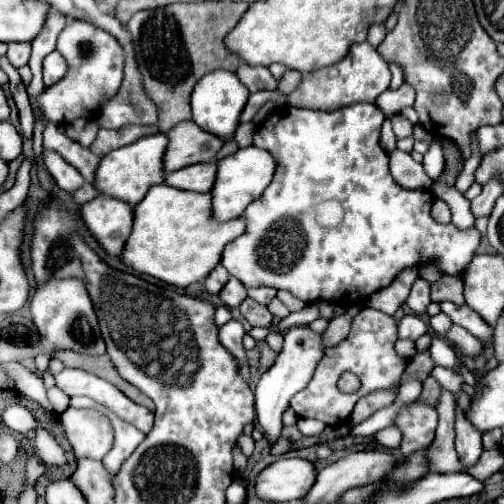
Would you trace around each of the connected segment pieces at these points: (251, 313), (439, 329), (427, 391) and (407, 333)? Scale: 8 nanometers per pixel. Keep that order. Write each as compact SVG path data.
M245 299L241 303L241 315L251 323L251 325L257 325L257 327L269 327L273 323L273 315L269 313L269 309L265 305L259 305L257 301L253 299Z
M437 313L437 315L433 315L431 319L429 319L429 325L431 325L431 329L437 333L437 335L445 335L447 333L447 329L453 325L453 321L447 317L447 315L443 315L443 313Z
M429 375L429 377L422 383L421 395L424 394L425 403L436 407L439 401L440 393L441 386L431 375Z
M405 315L399 321L399 339L409 339L409 341L417 341L423 333L427 333L429 327L425 325L425 321L417 315Z

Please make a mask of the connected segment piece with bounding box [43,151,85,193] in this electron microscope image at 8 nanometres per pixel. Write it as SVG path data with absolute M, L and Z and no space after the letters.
M43 151L43 159L45 159L45 165L47 165L49 173L53 175L55 183L57 183L63 191L73 193L73 191L77 191L79 187L83 187L83 183L85 183L83 175L81 175L75 167L71 167L61 155L57 155L57 153L53 153L53 151Z

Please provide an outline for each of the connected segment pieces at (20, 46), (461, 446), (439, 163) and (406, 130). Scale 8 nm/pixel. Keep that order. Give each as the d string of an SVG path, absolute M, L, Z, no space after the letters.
M11 43L7 51L7 59L11 61L13 67L23 67L27 65L31 55L31 43Z
M457 405L457 413L455 413L455 449L459 453L459 459L465 467L471 467L477 463L477 459L483 453L483 445L481 445L481 431L477 431L471 421L467 419L465 411Z
M431 139L429 143L429 149L427 153L423 155L423 167L425 167L425 173L435 179L439 177L439 173L443 171L445 167L445 155L443 155L443 147L437 143L437 139Z
M395 115L395 117L391 119L391 123L393 123L393 131L395 131L397 139L413 135L413 123L409 123L403 115Z

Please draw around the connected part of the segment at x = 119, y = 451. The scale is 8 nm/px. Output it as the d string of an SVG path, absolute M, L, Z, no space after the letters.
M97 409L97 411L105 413L105 415L109 417L109 421L111 421L113 429L115 429L115 445L113 445L113 449L103 457L105 469L107 469L111 475L115 475L115 473L119 471L121 463L123 463L123 461L135 451L135 447L145 439L145 435L143 435L137 427L133 427L133 425L125 423L123 419L119 419L113 411L107 411L107 409Z

